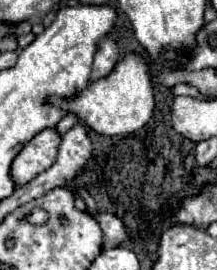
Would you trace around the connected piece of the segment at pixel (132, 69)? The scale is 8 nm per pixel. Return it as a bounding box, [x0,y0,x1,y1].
[55,55,157,135]

